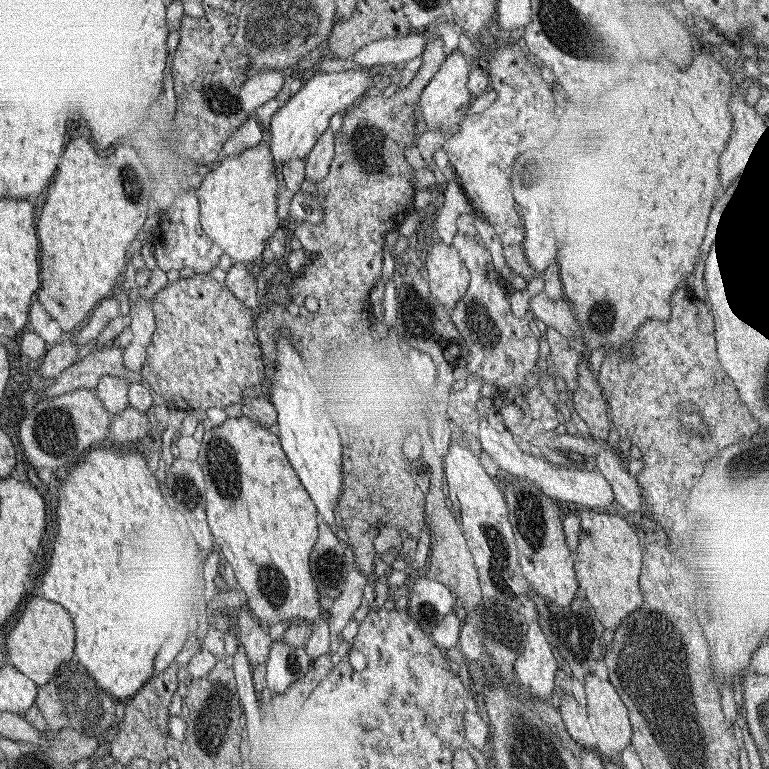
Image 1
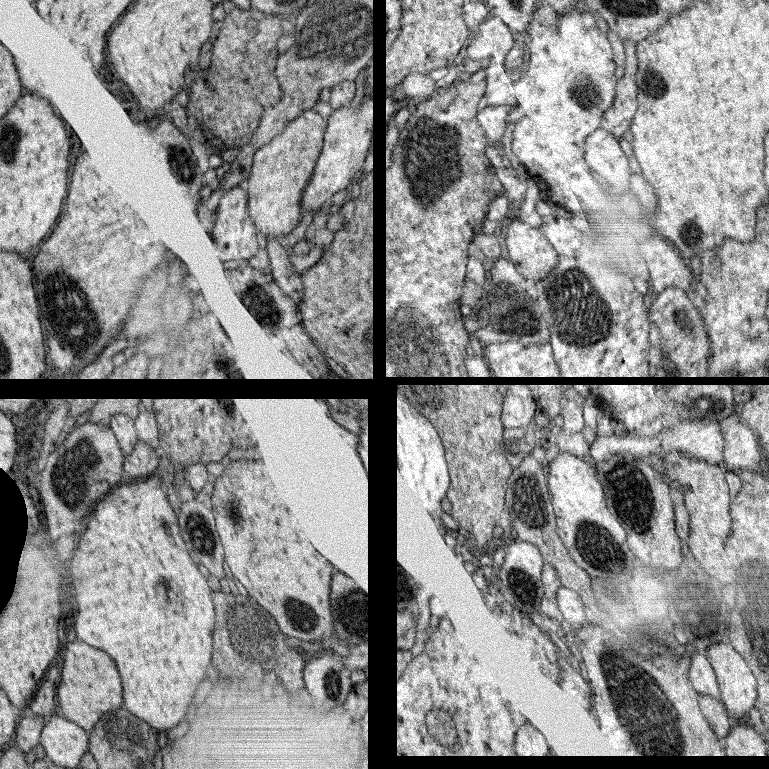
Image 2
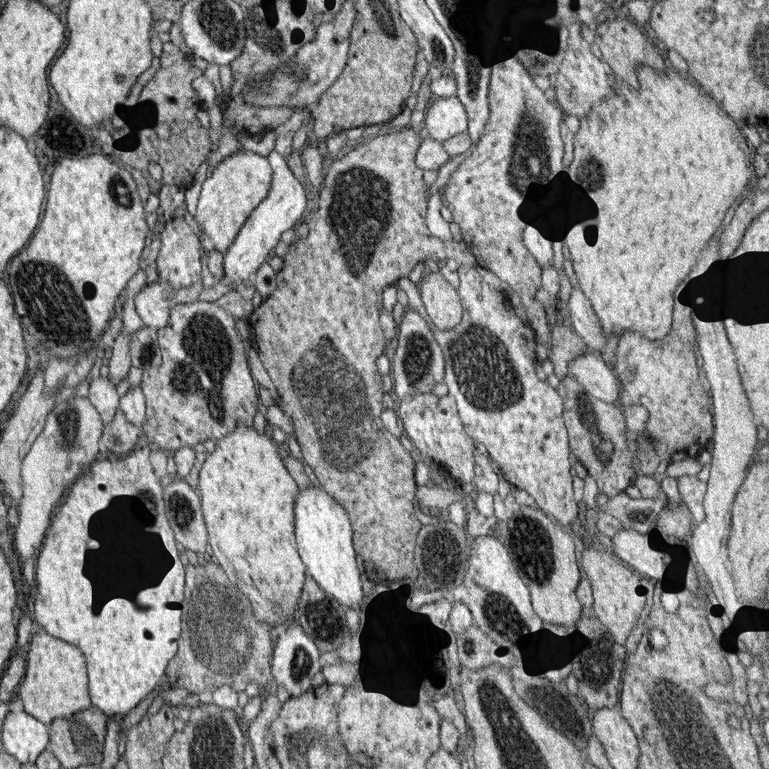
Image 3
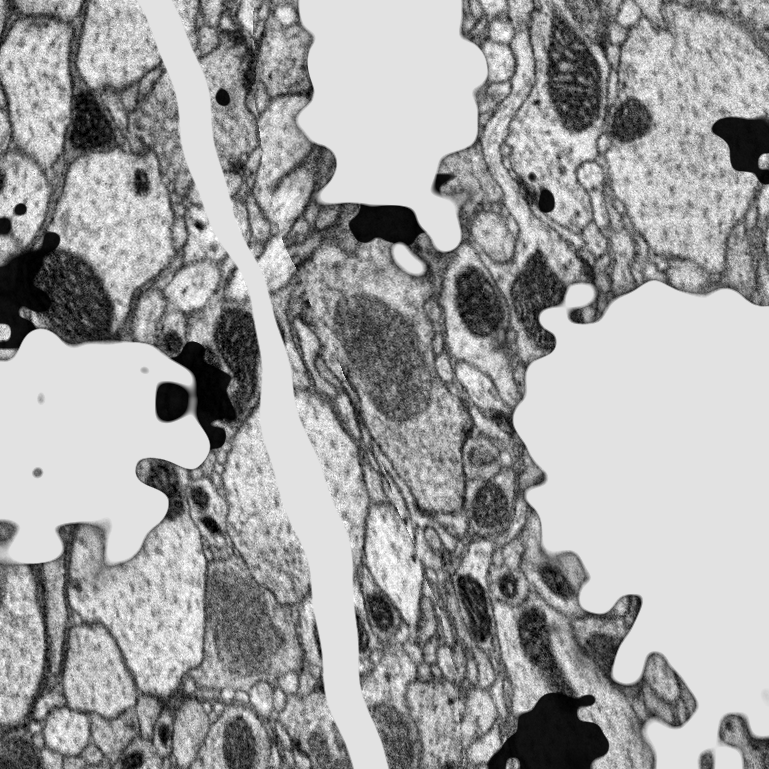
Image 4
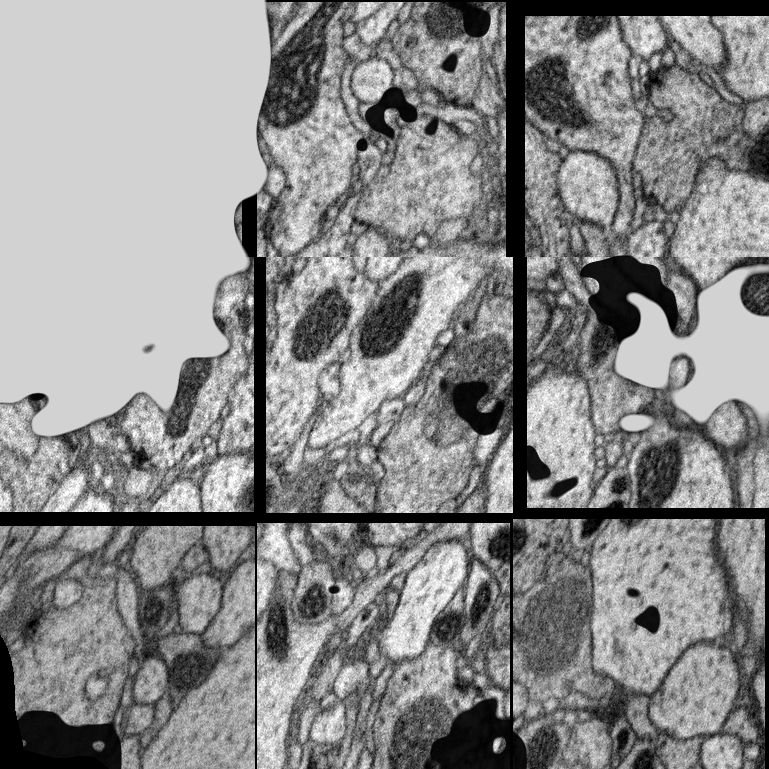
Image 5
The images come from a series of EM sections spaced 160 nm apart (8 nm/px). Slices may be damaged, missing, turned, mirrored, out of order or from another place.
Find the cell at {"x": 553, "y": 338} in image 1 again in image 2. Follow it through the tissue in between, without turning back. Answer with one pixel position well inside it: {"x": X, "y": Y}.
{"x": 545, "y": 114}

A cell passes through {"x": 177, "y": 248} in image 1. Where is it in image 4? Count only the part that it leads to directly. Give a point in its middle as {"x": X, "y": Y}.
{"x": 210, "y": 241}

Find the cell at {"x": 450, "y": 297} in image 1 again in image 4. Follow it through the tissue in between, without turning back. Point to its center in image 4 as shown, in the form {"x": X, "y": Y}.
{"x": 489, "y": 233}

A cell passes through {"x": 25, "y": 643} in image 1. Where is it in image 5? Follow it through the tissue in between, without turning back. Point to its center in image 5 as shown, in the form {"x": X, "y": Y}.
{"x": 695, "y": 696}

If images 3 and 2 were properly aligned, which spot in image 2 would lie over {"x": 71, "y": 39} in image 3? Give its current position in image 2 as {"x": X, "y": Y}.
{"x": 134, "y": 0}

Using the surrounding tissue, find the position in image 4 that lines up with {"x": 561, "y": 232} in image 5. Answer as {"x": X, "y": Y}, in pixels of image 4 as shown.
{"x": 314, "y": 181}

